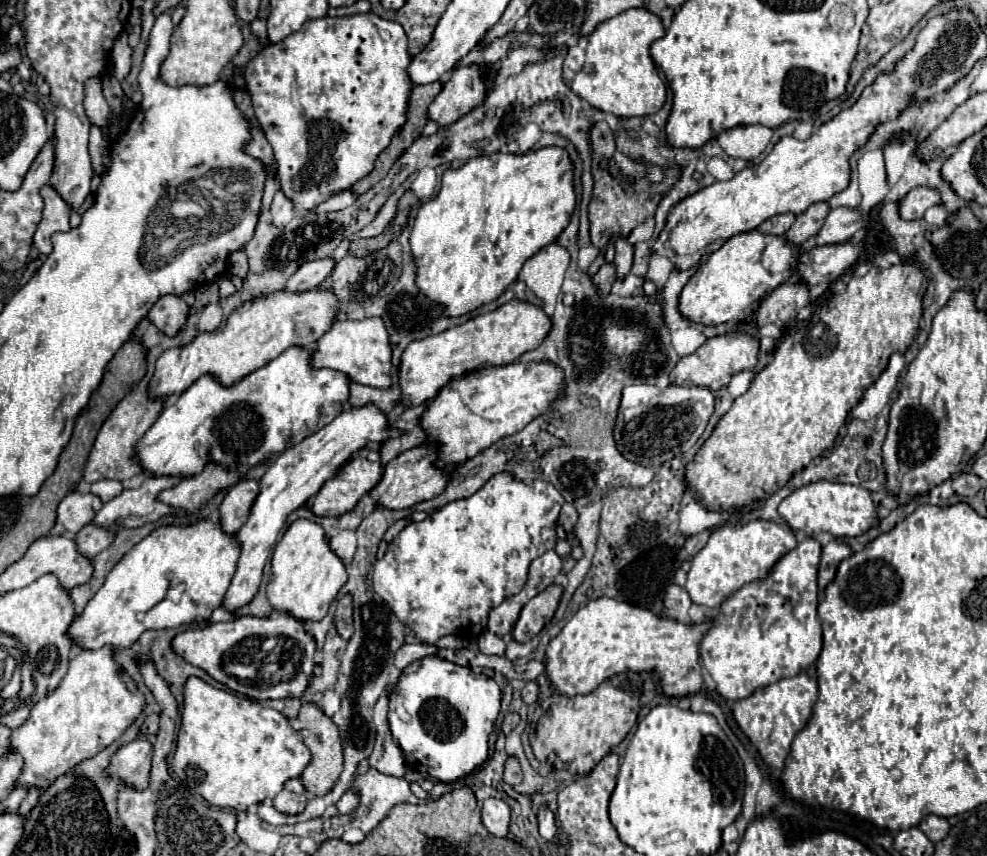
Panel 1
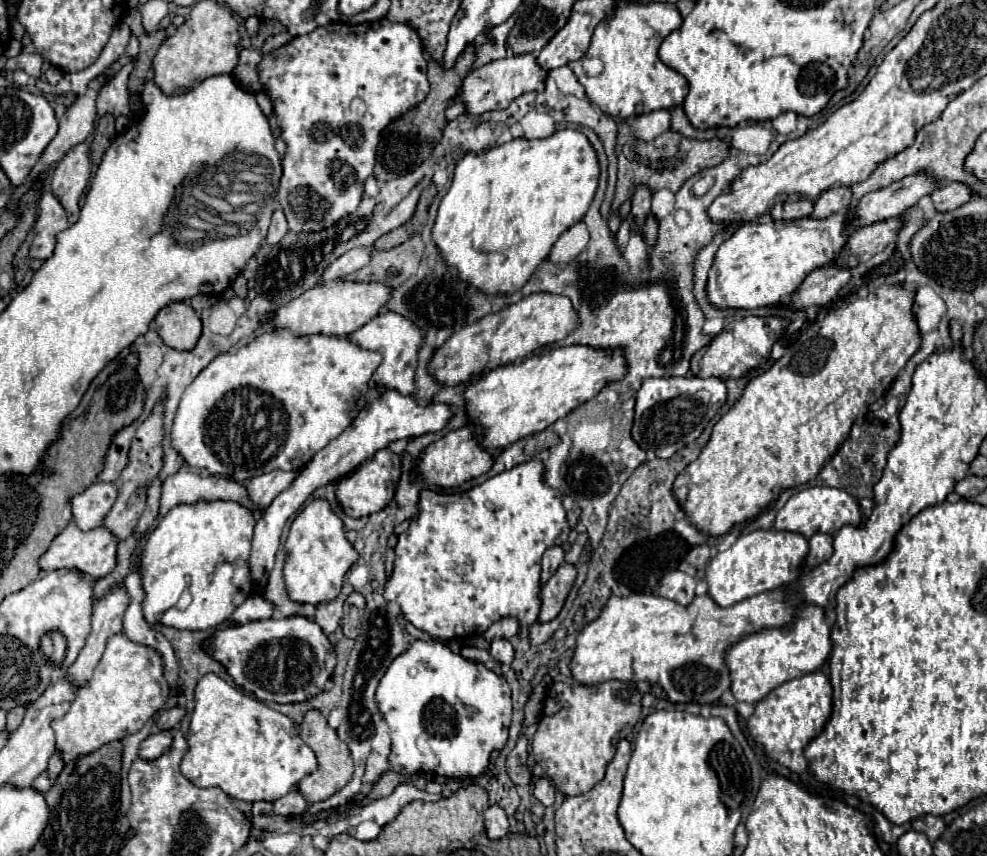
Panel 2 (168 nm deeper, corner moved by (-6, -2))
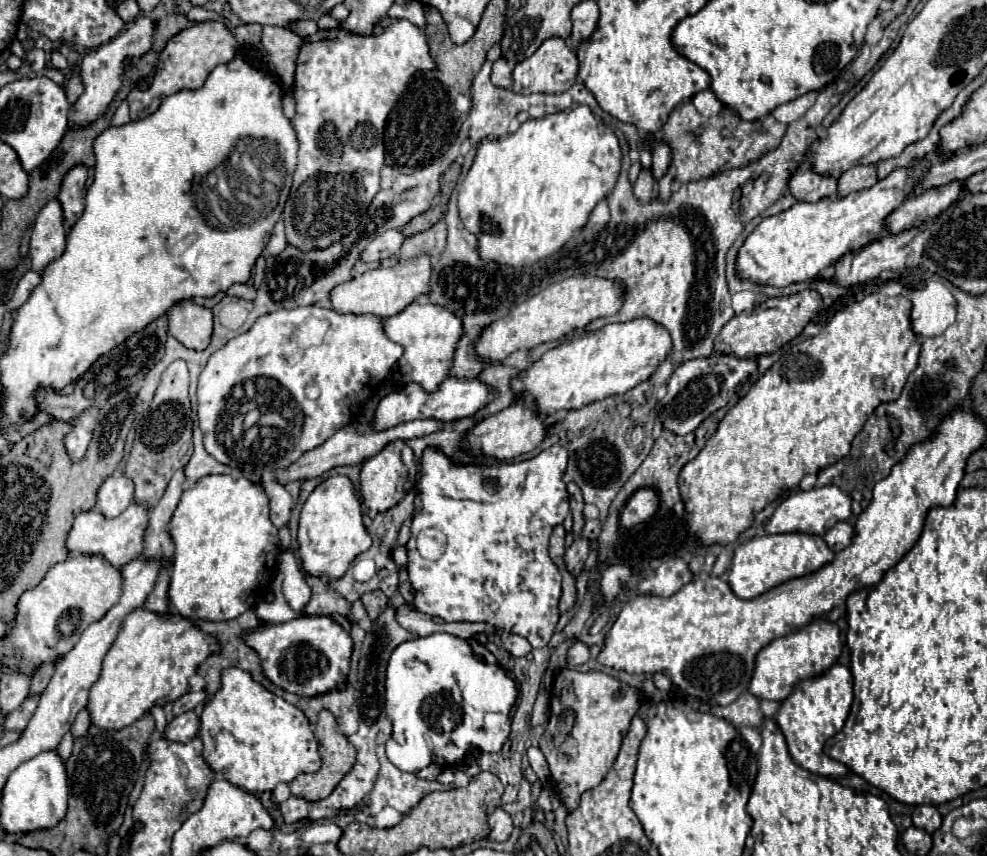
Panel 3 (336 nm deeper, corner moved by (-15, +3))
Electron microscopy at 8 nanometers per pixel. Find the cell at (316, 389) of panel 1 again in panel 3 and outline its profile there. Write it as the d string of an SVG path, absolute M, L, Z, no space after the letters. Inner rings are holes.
M304 306L296 310L276 310L258 318L256 324L216 350L198 380L198 424L204 432L204 448L220 464L244 472L272 472L290 466L304 452L322 446L336 430L352 422L352 408L358 408L360 394L370 380L384 380L388 370L402 356L402 346L386 338L382 320L364 314L336 314L332 308ZM314 382L320 388L316 400L308 398L304 388Z

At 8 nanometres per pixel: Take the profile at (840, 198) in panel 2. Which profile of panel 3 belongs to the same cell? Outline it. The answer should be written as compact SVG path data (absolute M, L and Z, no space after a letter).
M856 166L848 172L844 172L838 180L838 194L848 196L852 192L866 190L876 184L876 168L874 166Z

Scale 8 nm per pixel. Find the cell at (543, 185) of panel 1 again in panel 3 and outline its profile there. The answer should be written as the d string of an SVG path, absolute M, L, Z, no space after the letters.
M576 106L568 114L556 112L544 120L526 120L516 134L500 140L484 140L478 146L474 164L458 190L462 228L478 238L478 254L484 260L514 268L544 260L584 226L594 206L612 190L620 174L620 160L622 154L616 134L588 106Z

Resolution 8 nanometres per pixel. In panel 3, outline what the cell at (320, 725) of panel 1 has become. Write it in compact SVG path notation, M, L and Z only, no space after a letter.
M322 710L318 714L318 722L316 722L316 740L320 744L318 752L322 756L322 768L314 774L300 774L298 778L294 778L290 782L290 790L294 796L300 796L300 798L306 798L308 802L318 802L322 798L326 798L328 794L332 794L332 790L340 784L340 780L352 770L352 766L356 764L356 748L352 746L352 742L338 730L338 724L336 724L336 718L328 712L328 710Z

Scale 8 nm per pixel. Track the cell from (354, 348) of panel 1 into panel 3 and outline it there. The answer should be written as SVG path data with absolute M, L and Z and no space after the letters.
M416 300L396 316L386 318L384 332L392 342L398 342L404 348L404 354L398 360L398 372L402 374L402 380L416 382L426 392L432 392L448 376L454 346L462 336L462 322L454 314L440 310L440 306L432 306L430 302Z

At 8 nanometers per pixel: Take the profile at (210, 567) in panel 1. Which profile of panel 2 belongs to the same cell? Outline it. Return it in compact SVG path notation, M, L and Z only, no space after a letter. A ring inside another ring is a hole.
M203 501L197 503L179 503L175 505L157 525L157 529L147 537L143 545L143 553L139 559L139 571L143 577L145 587L145 601L143 613L151 625L163 623L175 629L189 629L189 631L207 631L217 625L223 625L233 611L255 591L255 583L249 569L249 553L251 553L251 539L255 529L255 517L249 509L241 507L235 501ZM189 577L189 591L191 591L191 605L185 611L177 611L175 603L179 593Z

